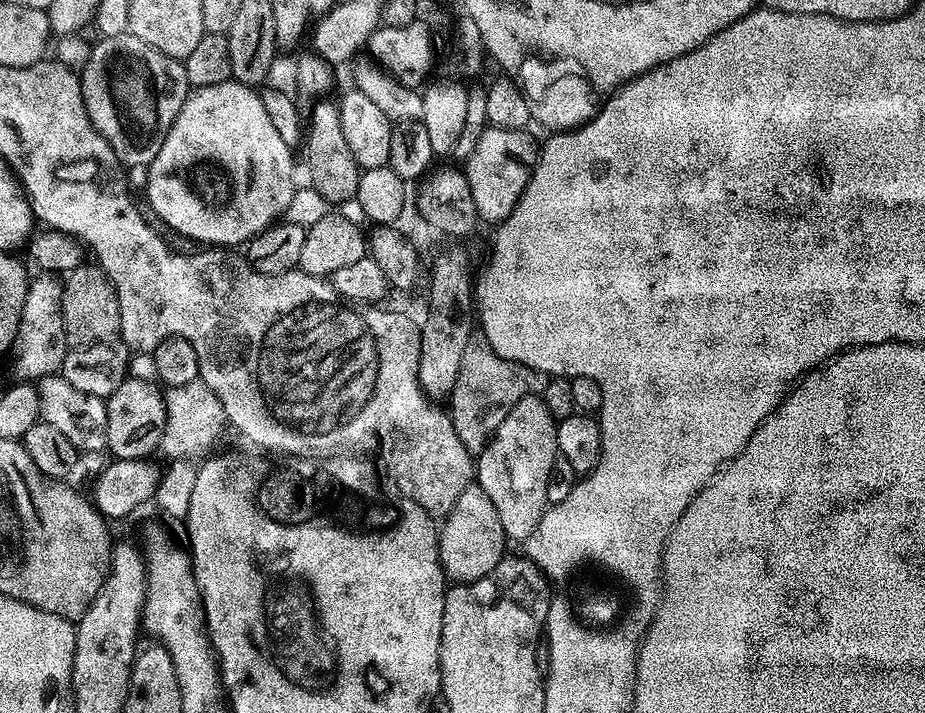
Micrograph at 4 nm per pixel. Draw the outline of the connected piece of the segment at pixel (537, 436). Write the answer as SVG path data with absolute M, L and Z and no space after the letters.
M543 395L522 398L522 402L518 402L518 406L514 406L506 418L502 418L502 426L498 426L475 461L475 483L480 484L490 497L490 502L494 502L494 510L498 510L502 530L509 541L523 542L530 538L530 534L534 534L534 526L538 526L544 509L549 505L546 482L550 482L550 470L558 455L557 423Z

